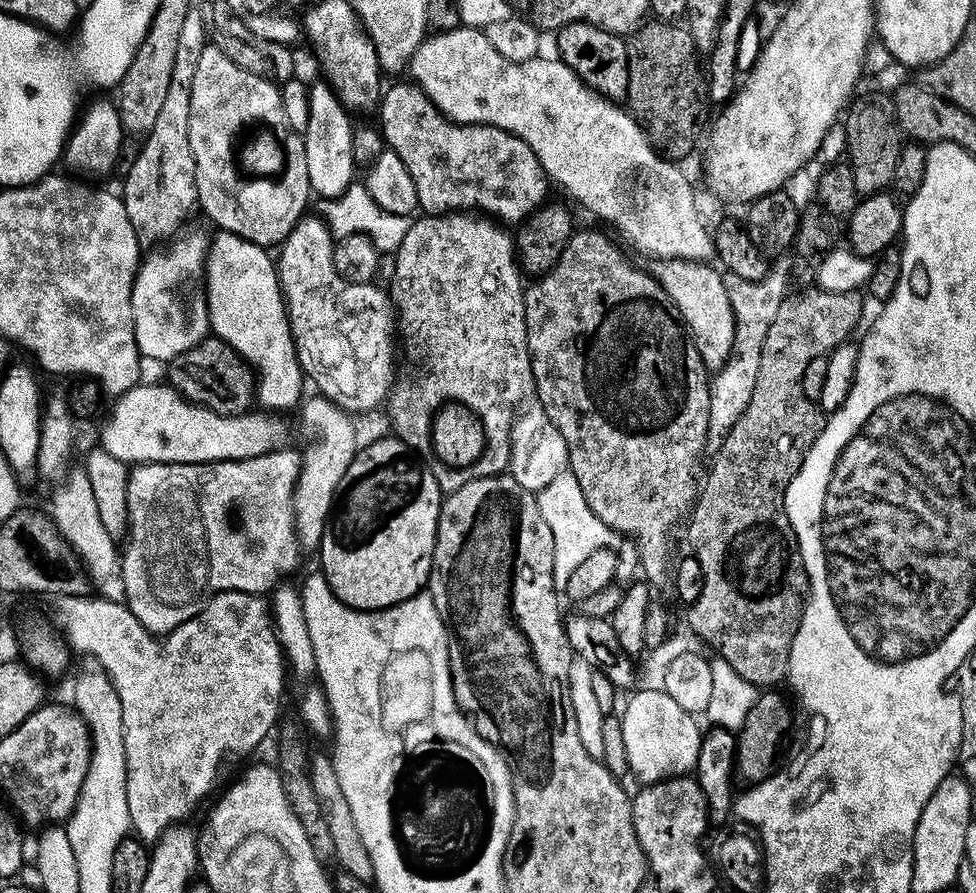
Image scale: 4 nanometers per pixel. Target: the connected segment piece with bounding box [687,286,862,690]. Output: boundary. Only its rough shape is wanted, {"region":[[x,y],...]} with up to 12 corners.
{"region":[[859,293],[784,300],[691,509],[688,624],[746,682],[787,677],[810,591],[784,492],[804,396]]}

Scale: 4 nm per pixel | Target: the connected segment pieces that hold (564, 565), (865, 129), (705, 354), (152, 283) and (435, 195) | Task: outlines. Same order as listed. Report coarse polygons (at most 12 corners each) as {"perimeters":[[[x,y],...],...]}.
{"perimeters":[[[571,470],[535,493],[554,534],[554,578],[615,549],[620,533],[592,513]],[[888,100],[853,103],[844,120],[857,193],[896,179],[902,133]],[[657,259],[650,274],[679,310],[705,368],[719,372],[736,333],[723,275]],[[209,233],[141,259],[136,348],[170,362],[209,335]],[[400,84],[379,97],[385,145],[428,214],[523,222],[550,181],[489,124],[437,119]]]}

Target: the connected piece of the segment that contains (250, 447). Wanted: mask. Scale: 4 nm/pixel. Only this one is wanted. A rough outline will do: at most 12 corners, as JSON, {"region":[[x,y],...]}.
{"region":[[166,382],[121,393],[100,432],[126,466],[279,447],[273,417],[216,412]]}

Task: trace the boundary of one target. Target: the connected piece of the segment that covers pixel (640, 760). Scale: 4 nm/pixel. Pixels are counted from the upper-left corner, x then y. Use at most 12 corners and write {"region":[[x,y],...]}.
{"region":[[659,687],[620,716],[641,785],[691,773],[702,728]]}

